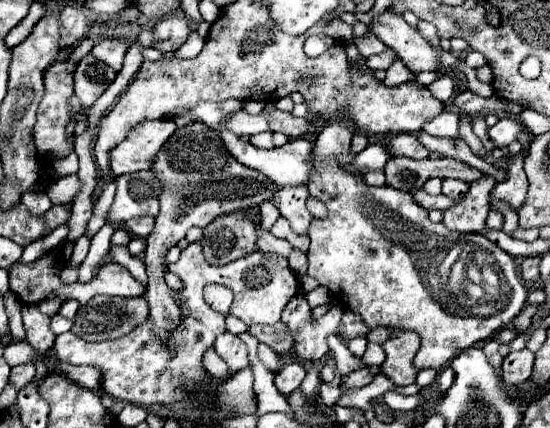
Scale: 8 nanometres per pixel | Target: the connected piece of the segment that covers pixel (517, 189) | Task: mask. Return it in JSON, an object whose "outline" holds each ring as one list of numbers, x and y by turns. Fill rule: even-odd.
{"outline":[[508,156,508,180,502,184,496,184,492,190,492,200,506,200,512,204,512,208,520,208,526,200,526,190,528,182,522,170,522,156]]}

